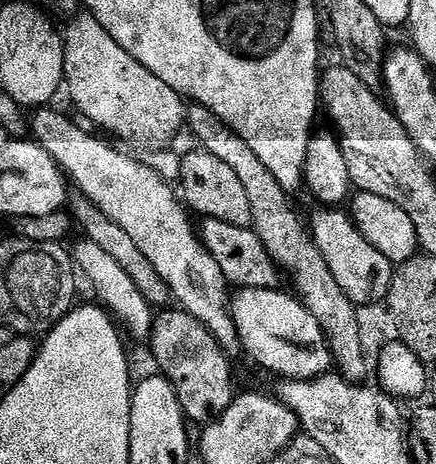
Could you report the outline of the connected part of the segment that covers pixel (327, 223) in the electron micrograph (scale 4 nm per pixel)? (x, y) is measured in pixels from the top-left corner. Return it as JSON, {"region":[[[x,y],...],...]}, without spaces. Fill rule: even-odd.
{"region":[[[319,209],[309,220],[309,230],[315,240],[321,257],[328,263],[329,269],[336,278],[337,285],[347,294],[355,305],[363,305],[372,297],[375,286],[379,283],[379,271],[389,267],[389,262],[377,248],[366,239],[356,226],[355,220],[343,209]]]}

